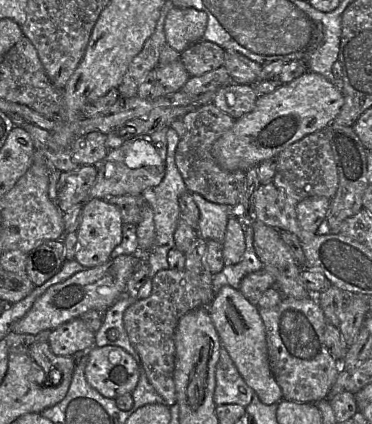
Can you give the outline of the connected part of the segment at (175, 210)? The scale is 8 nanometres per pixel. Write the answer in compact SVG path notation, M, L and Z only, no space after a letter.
M169 127L167 129L167 156L164 178L157 186L149 187L142 192L143 198L151 206L154 213L155 242L147 253L140 254L141 261L146 261L149 265L149 274L145 283L139 289L135 301L145 299L151 294L153 277L160 270L169 268L168 252L175 247L174 232L181 219L179 198L182 194L189 192L175 162L175 152L179 141L180 137L176 131Z

